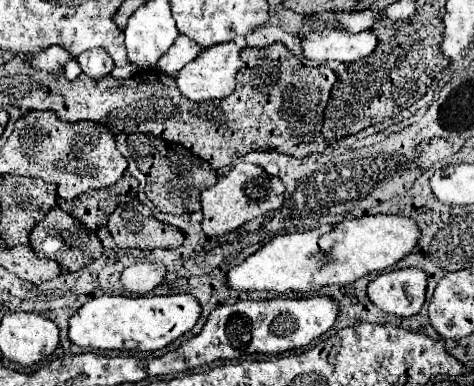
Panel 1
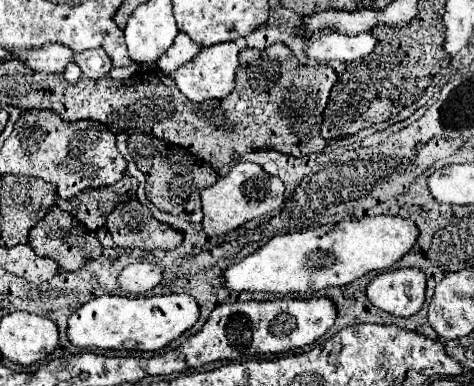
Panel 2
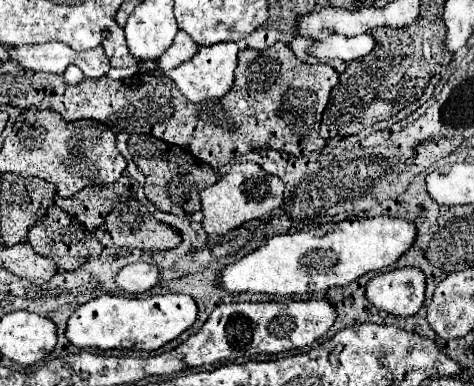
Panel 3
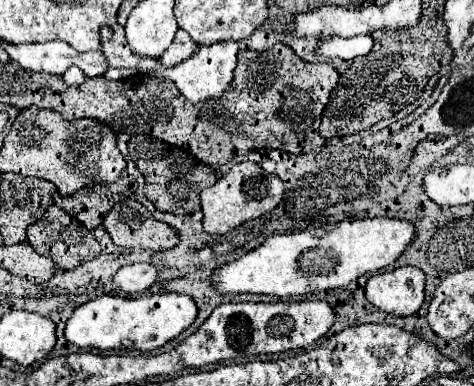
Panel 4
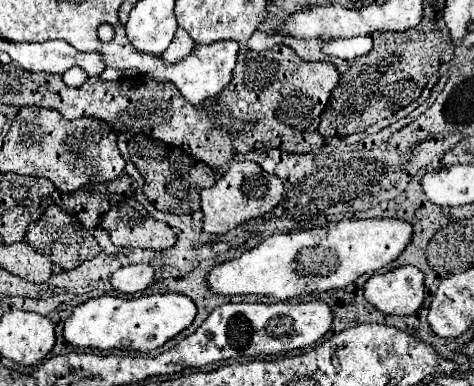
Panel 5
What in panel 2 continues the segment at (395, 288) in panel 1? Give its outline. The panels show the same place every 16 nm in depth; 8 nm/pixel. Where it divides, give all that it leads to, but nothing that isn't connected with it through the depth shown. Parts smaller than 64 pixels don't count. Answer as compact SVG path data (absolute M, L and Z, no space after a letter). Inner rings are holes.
M398 268L372 278L366 286L368 300L394 316L412 316L424 304L426 276L418 268Z

